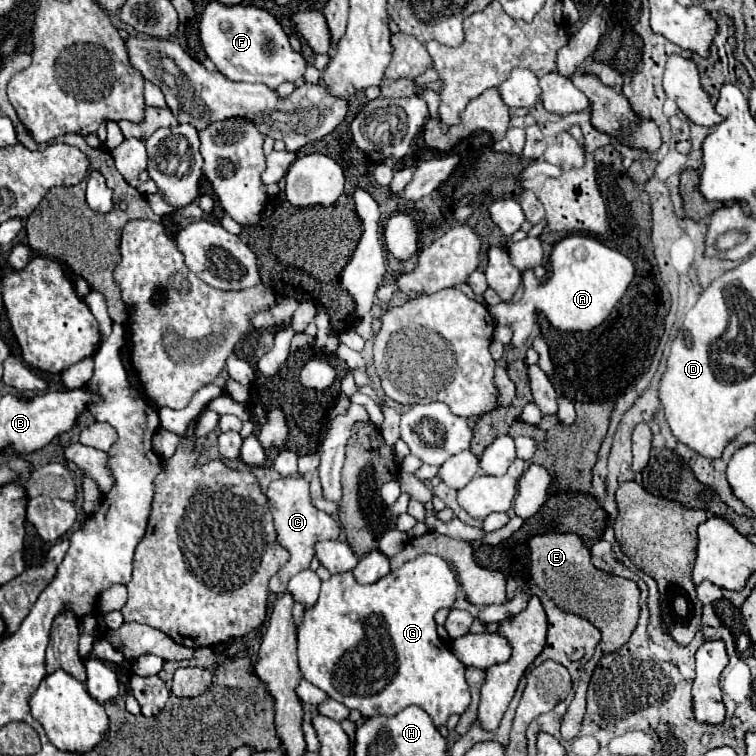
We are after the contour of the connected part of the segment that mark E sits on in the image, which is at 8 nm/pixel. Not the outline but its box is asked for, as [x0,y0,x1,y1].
[529,532,639,740]

